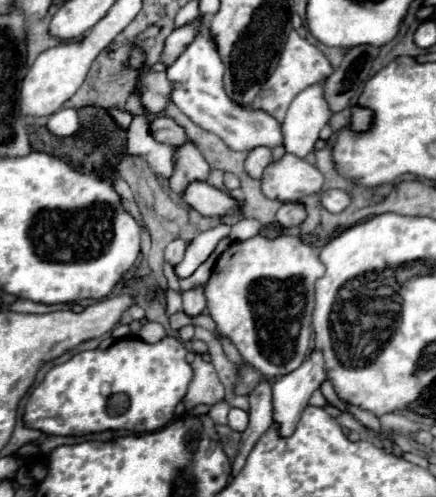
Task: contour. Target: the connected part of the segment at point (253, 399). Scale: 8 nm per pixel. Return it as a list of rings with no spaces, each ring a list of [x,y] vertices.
[[[262,380],[250,394],[250,424],[248,428],[242,432],[242,442],[238,448],[238,454],[234,458],[232,464],[232,474],[236,476],[244,464],[246,458],[250,454],[250,450],[256,446],[256,442],[260,440],[260,436],[272,426],[272,386]]]

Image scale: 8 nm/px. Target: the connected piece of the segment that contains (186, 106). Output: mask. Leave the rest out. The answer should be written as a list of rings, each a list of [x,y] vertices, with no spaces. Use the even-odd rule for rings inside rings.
[[[202,28],[194,42],[182,52],[182,56],[168,66],[168,78],[178,82],[180,88],[172,92],[172,102],[198,126],[208,132],[220,136],[232,150],[252,150],[254,146],[278,146],[282,144],[282,130],[280,124],[262,110],[242,110],[242,106],[234,106],[230,98],[226,98],[222,86],[224,64],[214,50],[214,42],[210,38],[208,28]]]

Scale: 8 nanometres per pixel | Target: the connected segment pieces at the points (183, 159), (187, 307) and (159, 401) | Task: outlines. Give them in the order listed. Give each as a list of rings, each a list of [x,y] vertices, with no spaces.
[[[186,142],[174,148],[174,174],[170,178],[172,192],[182,194],[182,190],[190,182],[206,180],[208,174],[210,174],[208,162],[192,142]]]
[[[194,288],[190,292],[184,292],[182,298],[184,298],[184,314],[186,316],[194,318],[194,316],[202,314],[202,310],[206,308],[206,298],[202,294],[202,288]]]
[[[134,336],[120,338],[108,348],[82,350],[74,354],[68,362],[56,364],[44,376],[44,382],[34,388],[24,408],[24,424],[28,428],[40,430],[52,436],[82,436],[104,430],[130,430],[136,434],[156,432],[172,422],[176,404],[184,398],[188,384],[192,380],[192,368],[186,362],[186,346],[166,336],[156,344],[148,344]]]

